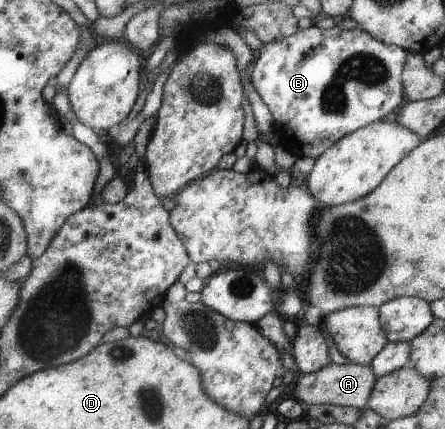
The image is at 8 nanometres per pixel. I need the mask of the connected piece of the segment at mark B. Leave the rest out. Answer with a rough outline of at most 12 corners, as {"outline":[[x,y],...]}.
{"outline":[[312,24],[251,74],[316,160],[408,101],[409,51]]}

